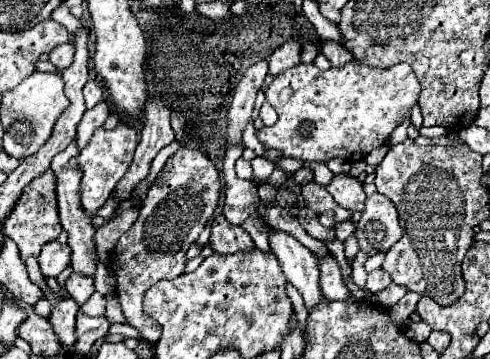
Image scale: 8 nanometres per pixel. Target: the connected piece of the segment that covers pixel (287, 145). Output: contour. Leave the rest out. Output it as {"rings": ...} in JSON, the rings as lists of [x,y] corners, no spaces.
{"rings":[[[351,59],[343,67],[331,67],[327,71],[299,63],[289,71],[281,71],[271,81],[267,101],[279,119],[273,127],[257,131],[257,137],[265,147],[281,151],[283,157],[319,163],[335,157],[359,161],[387,143],[393,129],[409,117],[419,91],[421,85],[407,63],[391,69],[375,69]]]}

